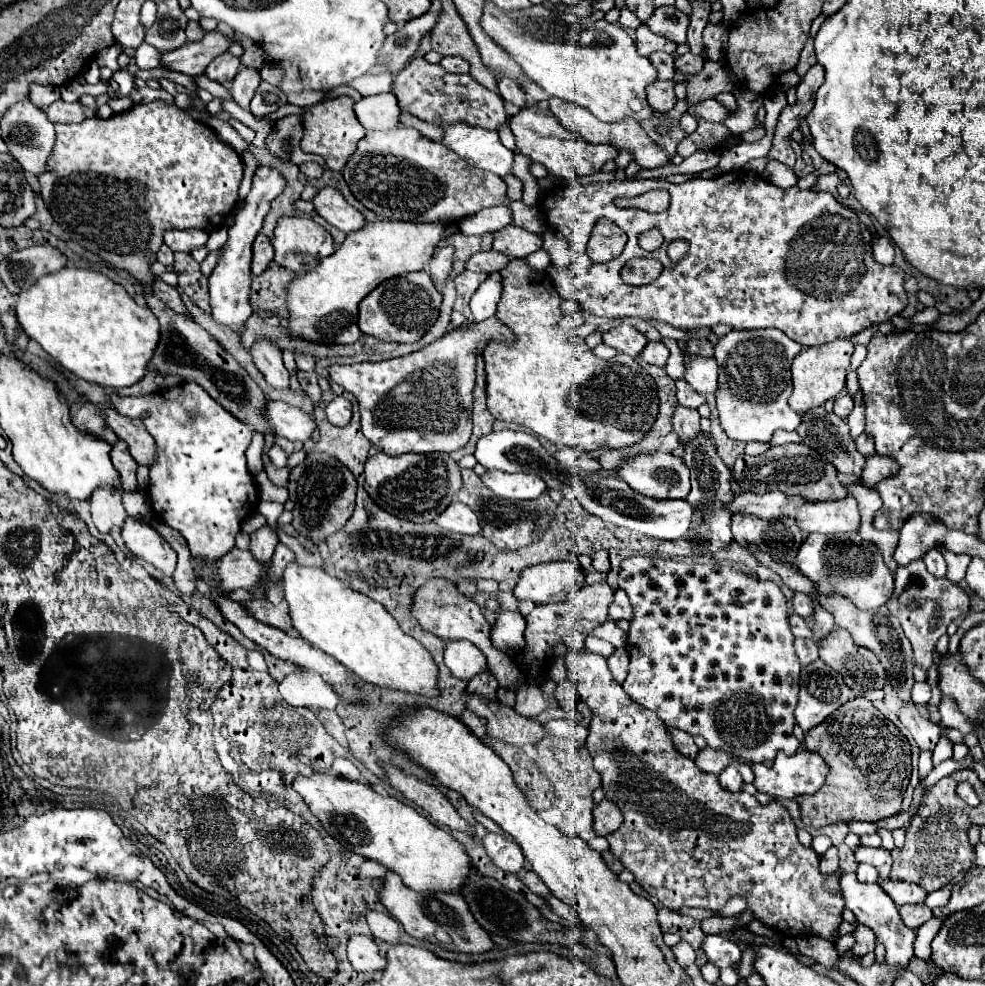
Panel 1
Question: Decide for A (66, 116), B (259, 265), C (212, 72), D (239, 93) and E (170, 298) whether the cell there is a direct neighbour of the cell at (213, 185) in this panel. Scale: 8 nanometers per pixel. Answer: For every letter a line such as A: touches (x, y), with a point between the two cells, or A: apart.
A: touches (70, 122)
B: apart
C: apart
D: apart
E: touches (153, 285)

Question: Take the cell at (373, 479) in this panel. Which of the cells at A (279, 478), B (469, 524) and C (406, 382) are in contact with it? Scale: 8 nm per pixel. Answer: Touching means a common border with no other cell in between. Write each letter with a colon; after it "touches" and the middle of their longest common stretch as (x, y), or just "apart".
A: apart
B: touches (444, 510)
C: touches (414, 452)

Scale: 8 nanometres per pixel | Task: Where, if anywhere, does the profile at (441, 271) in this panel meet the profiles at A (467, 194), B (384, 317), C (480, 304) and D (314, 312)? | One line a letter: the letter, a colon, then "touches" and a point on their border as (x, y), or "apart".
A: apart
B: touches (430, 275)
C: apart
D: touches (434, 253)

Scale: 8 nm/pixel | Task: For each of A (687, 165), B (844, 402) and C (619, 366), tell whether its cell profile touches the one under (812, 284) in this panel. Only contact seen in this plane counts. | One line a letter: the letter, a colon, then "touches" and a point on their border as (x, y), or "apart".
A: touches (650, 178)
B: apart
C: touches (554, 285)

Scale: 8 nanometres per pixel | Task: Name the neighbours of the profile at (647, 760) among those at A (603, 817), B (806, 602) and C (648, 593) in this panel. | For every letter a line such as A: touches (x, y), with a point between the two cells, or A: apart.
A: touches (620, 812)
B: apart
C: touches (642, 705)

